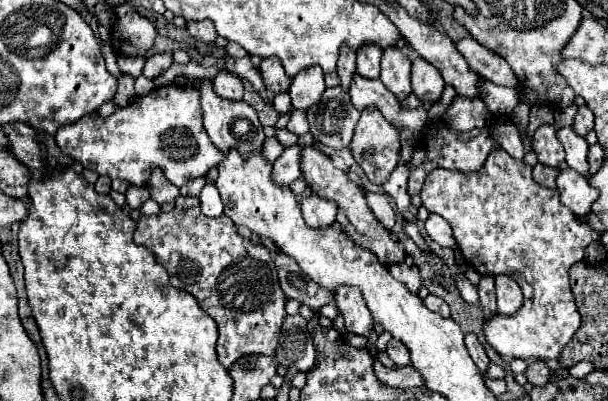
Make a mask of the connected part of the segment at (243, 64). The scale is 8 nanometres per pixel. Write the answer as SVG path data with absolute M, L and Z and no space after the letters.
M226 57L224 59L226 63L226 69L232 71L234 75L246 79L246 81L252 81L252 87L258 91L258 95L262 95L264 99L268 99L268 93L266 93L266 87L262 83L262 77L258 73L258 69L252 67L250 63L250 57L244 57L244 59L236 59L236 57Z

